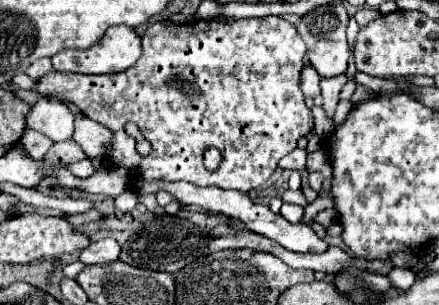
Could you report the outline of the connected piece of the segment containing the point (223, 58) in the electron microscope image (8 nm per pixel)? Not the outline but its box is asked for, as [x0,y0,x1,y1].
[33,16,313,192]

